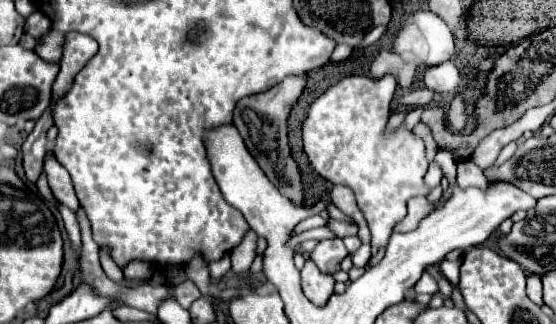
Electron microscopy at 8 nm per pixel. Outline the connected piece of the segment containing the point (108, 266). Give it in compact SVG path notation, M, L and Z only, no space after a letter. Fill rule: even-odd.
M101 248L99 250L101 254L101 268L103 268L103 272L111 278L111 280L115 280L115 282L121 282L123 280L123 272L121 272L121 268L111 260L111 254L107 252L107 248Z

